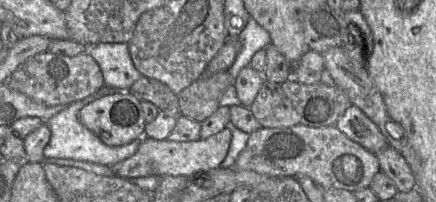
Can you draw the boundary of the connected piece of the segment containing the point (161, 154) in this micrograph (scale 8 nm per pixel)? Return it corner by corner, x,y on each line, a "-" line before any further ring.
227,127
205,140
191,142
155,140
143,137
139,149
132,157
112,165
110,169
114,176
124,179
147,176
194,177
205,171
220,168
228,154
231,141
232,133

